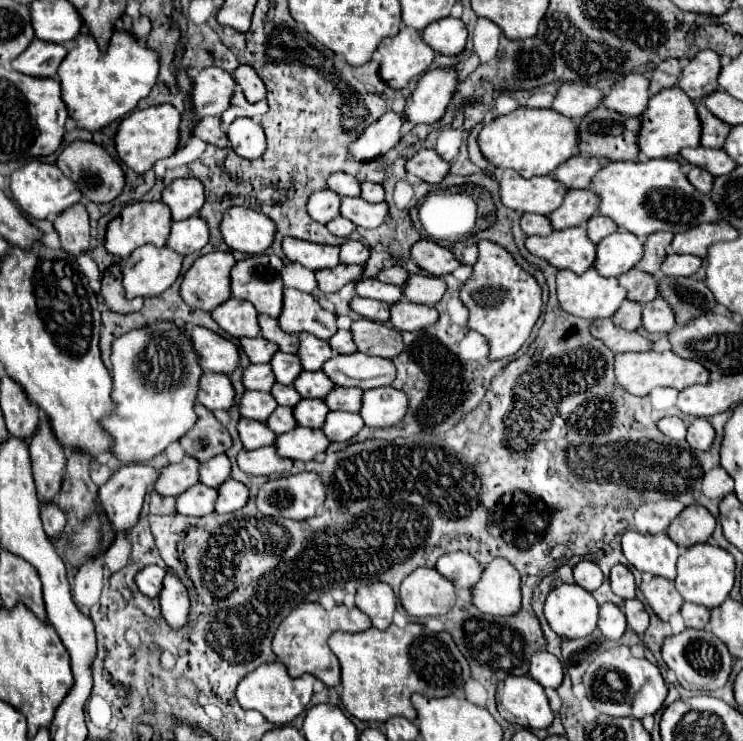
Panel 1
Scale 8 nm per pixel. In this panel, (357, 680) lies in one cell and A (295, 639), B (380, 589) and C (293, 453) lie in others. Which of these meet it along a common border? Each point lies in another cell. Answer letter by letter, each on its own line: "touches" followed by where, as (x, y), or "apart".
A: touches (332, 651)
B: touches (381, 629)
C: apart

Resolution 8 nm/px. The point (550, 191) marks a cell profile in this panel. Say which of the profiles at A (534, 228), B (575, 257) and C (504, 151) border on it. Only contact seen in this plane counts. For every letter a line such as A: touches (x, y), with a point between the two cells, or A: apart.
A: touches (533, 213)
B: apart
C: touches (523, 176)

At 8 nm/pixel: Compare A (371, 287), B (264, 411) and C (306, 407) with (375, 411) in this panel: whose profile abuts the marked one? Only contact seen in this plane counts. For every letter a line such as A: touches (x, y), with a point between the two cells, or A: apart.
A: apart
B: apart
C: apart

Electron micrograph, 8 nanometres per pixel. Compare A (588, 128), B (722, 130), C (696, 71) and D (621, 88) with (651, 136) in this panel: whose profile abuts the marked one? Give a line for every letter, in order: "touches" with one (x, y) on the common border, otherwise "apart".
A: touches (635, 138)
B: touches (699, 120)
C: touches (684, 92)
D: touches (646, 106)

